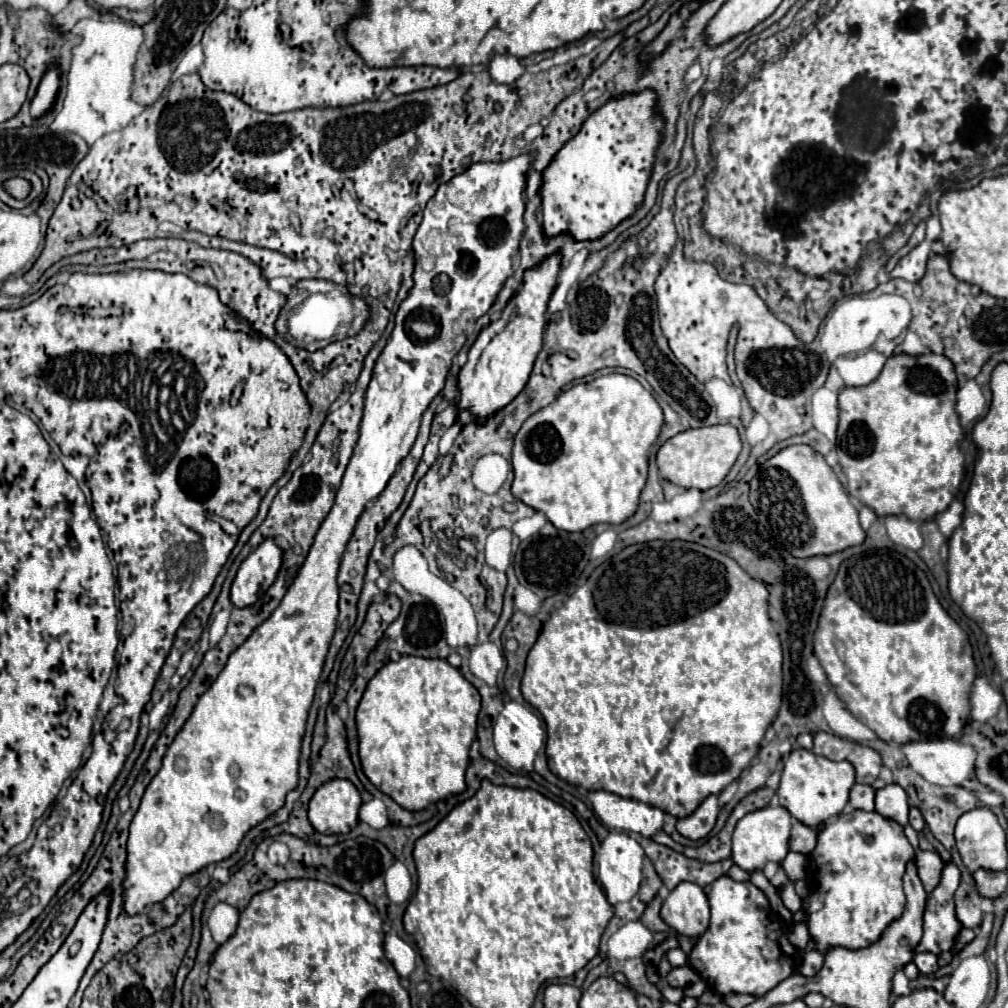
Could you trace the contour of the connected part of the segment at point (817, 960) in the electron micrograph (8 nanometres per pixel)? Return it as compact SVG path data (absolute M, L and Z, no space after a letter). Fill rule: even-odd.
M807 950L801 958L801 964L799 964L799 972L803 976L815 976L823 966L823 954L817 952L817 950Z

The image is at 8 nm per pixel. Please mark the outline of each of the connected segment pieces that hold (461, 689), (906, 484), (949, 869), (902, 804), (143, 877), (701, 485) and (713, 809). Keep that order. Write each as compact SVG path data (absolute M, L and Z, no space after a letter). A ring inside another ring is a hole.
M401 656L397 662L387 662L369 680L355 714L359 734L359 758L365 776L383 794L391 796L397 804L403 804L403 808L411 812L423 810L437 800L461 794L465 790L469 746L475 740L479 708L479 692L447 660Z
M893 354L887 358L881 374L877 380L873 380L867 386L847 386L839 392L839 428L837 428L837 456L839 456L839 464L843 468L843 474L847 476L847 490L853 498L859 498L861 504L873 508L877 512L877 516L887 516L887 514L905 514L907 518L915 520L915 522L923 522L933 518L935 514L943 512L949 508L949 504L953 502L959 484L964 477L965 458L959 446L963 430L959 424L959 416L955 412L955 394L957 394L957 376L953 370L951 360L947 360L945 356L937 356L937 354L919 354L919 356L909 356L909 354Z
M945 862L941 870L941 882L927 896L927 906L923 912L923 936L915 952L945 952L955 946L955 936L961 930L955 918L953 894L959 886L961 872L953 862Z
M887 784L885 788L875 792L875 810L889 820L895 820L901 826L907 826L907 794L899 784Z
M519 154L517 158L505 162L473 164L463 174L453 176L449 182L441 184L435 196L427 202L423 220L413 238L413 288L401 302L395 314L395 328L391 338L375 362L373 376L367 386L359 440L343 474L335 504L323 520L297 578L289 586L277 610L271 614L271 618L257 626L253 634L229 656L217 680L199 698L193 714L177 732L175 740L167 748L161 770L149 782L139 810L131 820L123 902L127 914L139 914L149 904L165 900L181 884L183 876L189 876L211 862L229 858L237 850L247 830L281 808L285 794L297 786L297 766L307 712L315 696L317 680L321 676L339 614L339 586L335 578L339 572L341 556L353 534L357 518L365 510L365 504L385 490L399 462L409 454L417 438L421 414L443 390L451 360L465 344L467 320L475 322L479 316L483 316L495 302L495 296L507 276L513 274L513 258L525 232L525 188L527 172L533 160L533 154ZM417 318L423 320L421 334L417 334L415 328Z
M715 424L707 428L691 428L685 432L675 434L669 438L657 452L657 468L659 474L683 488L697 488L697 490L707 490L717 484L727 476L731 466L735 464L737 456L741 452L741 440L737 428L731 424Z
M707 796L691 816L677 820L677 832L685 838L701 840L713 830L717 814L719 814L717 796Z

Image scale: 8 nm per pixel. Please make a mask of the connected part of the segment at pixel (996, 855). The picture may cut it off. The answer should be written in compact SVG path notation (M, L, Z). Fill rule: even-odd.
M975 808L965 812L955 824L955 842L961 860L969 872L983 870L1005 870L1007 868L1007 844L1005 830L997 822L997 816L989 808Z

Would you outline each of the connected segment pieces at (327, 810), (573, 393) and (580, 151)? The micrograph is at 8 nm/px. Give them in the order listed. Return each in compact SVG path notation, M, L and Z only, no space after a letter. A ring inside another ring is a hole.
M333 778L333 780L321 784L315 790L315 794L311 796L309 810L307 810L309 822L321 834L347 834L349 830L353 830L357 826L359 804L361 804L361 796L359 796L357 788L353 786L353 782L341 780L341 778Z
M605 374L605 376L599 376L587 384L575 384L571 386L569 390L561 392L559 398L541 408L539 412L535 412L533 416L529 416L523 426L519 428L519 432L515 434L515 446L513 446L513 472L515 472L515 478L513 478L513 484L511 484L511 494L525 502L527 506L543 512L547 516L547 520L559 528L559 530L567 530L567 532L581 532L593 524L621 524L625 522L635 510L637 510L637 504L639 504L639 494L645 486L645 480L647 480L647 452L649 448L653 446L653 442L657 440L659 432L661 432L661 426L663 426L663 412L661 412L661 406L657 404L657 400L631 376L625 376L625 374Z
M645 90L641 94L625 94L609 100L605 106L595 110L583 124L577 136L573 136L553 158L543 174L541 198L543 198L543 228L547 236L569 232L575 240L593 240L615 228L621 220L631 216L641 204L651 166L655 160L657 146L661 142L663 118L655 112L657 94Z

